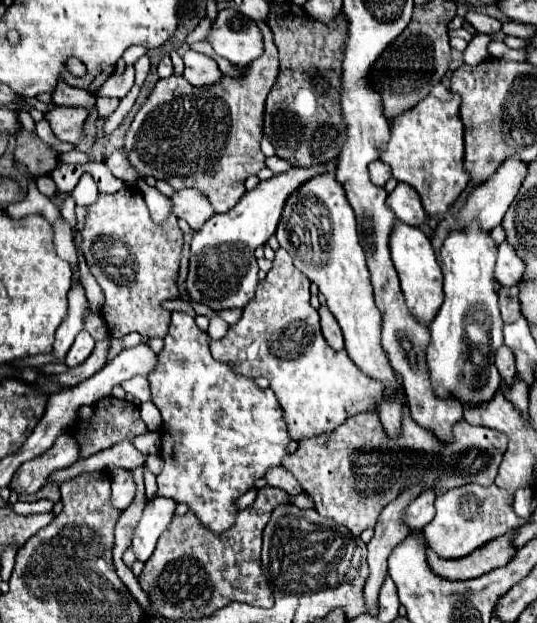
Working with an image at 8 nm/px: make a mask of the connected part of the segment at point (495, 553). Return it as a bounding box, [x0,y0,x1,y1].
[426,538,516,580]

